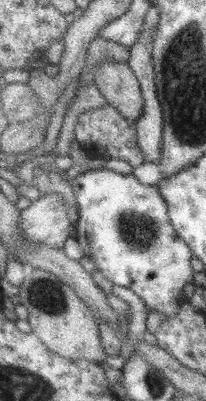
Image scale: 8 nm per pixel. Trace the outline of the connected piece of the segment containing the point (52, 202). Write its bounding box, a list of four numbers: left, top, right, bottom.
[19,194,73,249]

